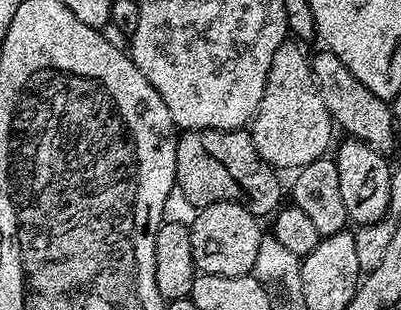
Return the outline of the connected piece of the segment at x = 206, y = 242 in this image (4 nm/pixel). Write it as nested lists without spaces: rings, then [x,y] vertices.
[[[217,201],[208,207],[198,210],[196,219],[190,225],[190,238],[192,239],[192,259],[198,273],[211,273],[225,277],[244,277],[254,272],[256,251],[260,251],[260,243],[264,236],[259,218],[252,211],[245,209],[235,201]]]

